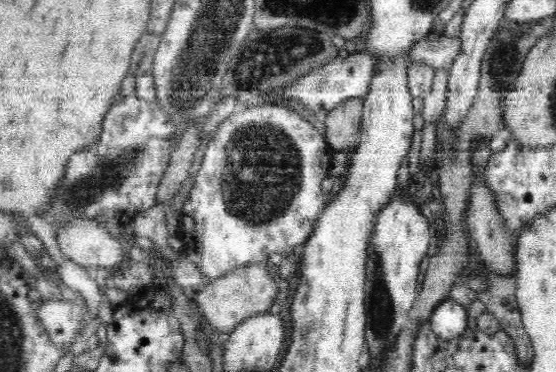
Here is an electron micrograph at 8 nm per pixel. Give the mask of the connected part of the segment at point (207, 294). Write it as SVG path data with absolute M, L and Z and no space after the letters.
M261 261L235 268L229 274L207 283L196 292L195 299L199 312L205 318L207 328L212 333L216 333L216 335L230 334L238 324L247 320L249 316L259 312L267 312L267 308L273 305L279 292L279 284L275 284L269 278L265 263Z

